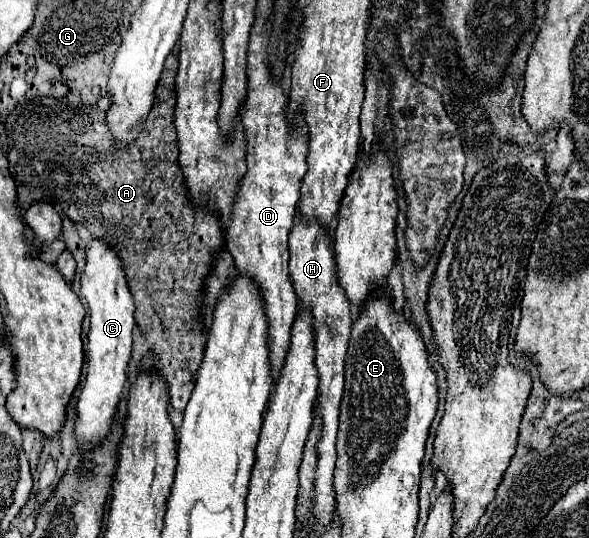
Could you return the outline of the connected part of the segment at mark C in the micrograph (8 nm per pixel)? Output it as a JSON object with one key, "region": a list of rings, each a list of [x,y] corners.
{"region":[[[91,237],[91,241],[85,247],[85,269],[81,273],[81,293],[89,305],[91,327],[89,327],[89,347],[87,347],[87,377],[77,403],[79,419],[75,421],[75,435],[79,439],[79,447],[89,451],[93,445],[101,443],[103,437],[109,433],[113,425],[113,415],[117,411],[115,407],[123,399],[123,389],[127,385],[125,373],[131,359],[131,343],[133,343],[133,327],[135,327],[133,297],[127,285],[127,277],[123,273],[123,261],[119,261],[119,255],[115,253],[115,249],[111,249],[111,245],[107,245],[107,241],[99,241],[97,237]]]}

